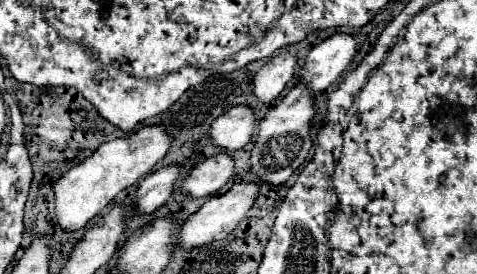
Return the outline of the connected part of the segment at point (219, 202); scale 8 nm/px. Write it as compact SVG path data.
M238 182L228 192L210 198L198 212L194 212L182 224L182 228L178 232L178 244L182 244L184 248L196 248L196 246L206 246L206 244L214 242L214 240L226 238L238 226L238 222L246 218L246 212L254 206L260 188L262 186L254 184L254 182Z

